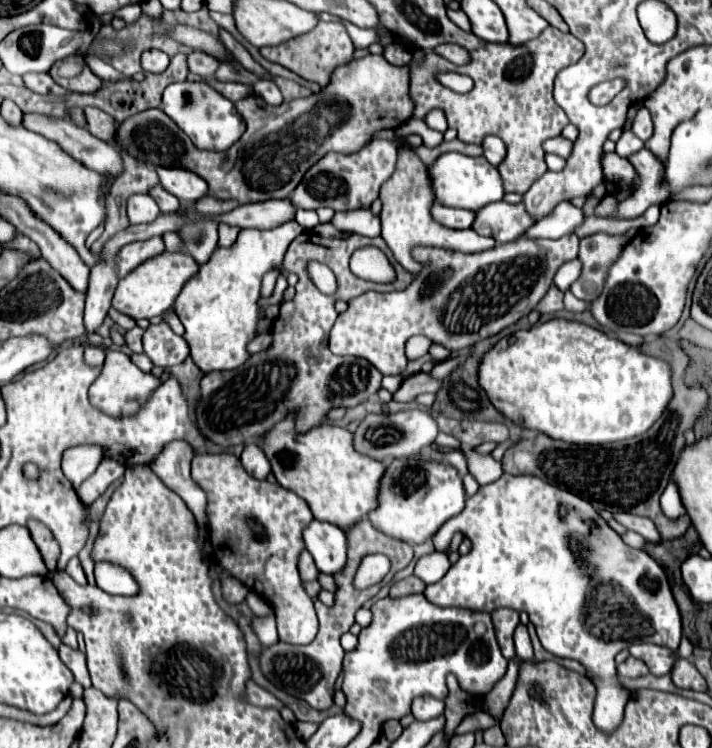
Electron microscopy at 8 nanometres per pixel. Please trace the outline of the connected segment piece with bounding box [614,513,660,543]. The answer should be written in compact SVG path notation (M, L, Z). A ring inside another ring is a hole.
M614 513L614 519L624 525L626 529L630 531L636 531L640 533L646 541L650 543L660 543L660 533L658 529L654 527L654 523L646 517L638 517L638 515L630 515L630 513Z

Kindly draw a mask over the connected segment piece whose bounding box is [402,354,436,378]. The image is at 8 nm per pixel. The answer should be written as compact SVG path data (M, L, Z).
M426 354L425 357L414 361L408 361L405 371L402 373L403 378L407 378L410 375L420 372L421 366L427 361L436 361L430 354Z

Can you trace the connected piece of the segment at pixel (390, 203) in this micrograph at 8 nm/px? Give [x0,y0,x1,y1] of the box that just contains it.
[380,147,496,275]

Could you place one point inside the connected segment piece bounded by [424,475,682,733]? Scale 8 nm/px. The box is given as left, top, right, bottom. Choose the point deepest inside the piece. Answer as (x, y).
(535, 548)

